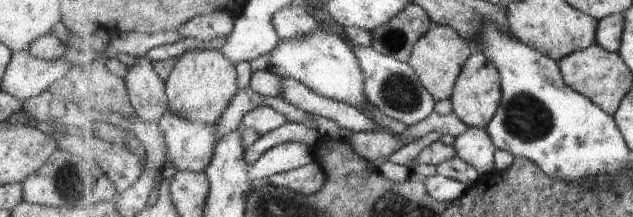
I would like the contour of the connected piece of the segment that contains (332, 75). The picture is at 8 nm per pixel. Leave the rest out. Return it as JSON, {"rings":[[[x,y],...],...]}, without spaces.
{"rings":[[[319,29],[312,35],[281,39],[270,52],[269,71],[283,79],[295,79],[305,83],[320,95],[346,102],[355,108],[373,105],[364,91],[365,73],[361,68],[355,49],[341,36]]]}

